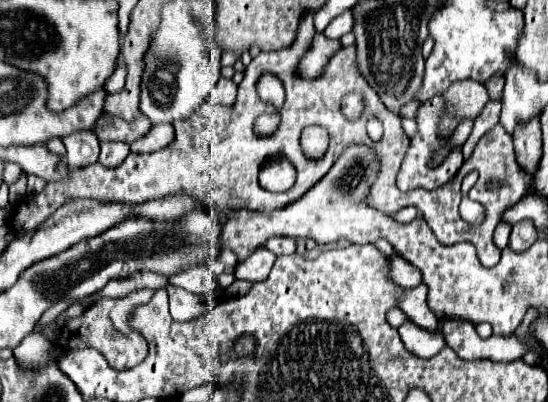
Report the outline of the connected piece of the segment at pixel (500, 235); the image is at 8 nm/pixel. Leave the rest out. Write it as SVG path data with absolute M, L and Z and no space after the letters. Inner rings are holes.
M499 223L497 229L495 229L495 235L493 235L493 243L497 249L505 249L509 242L509 236L512 226L507 223Z

